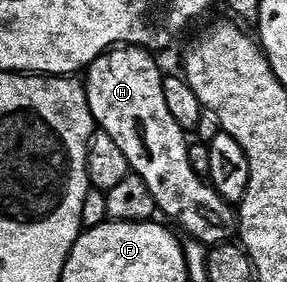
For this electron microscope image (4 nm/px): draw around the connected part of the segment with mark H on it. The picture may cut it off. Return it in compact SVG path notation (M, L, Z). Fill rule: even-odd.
M118 45L93 59L82 79L89 112L96 127L125 152L130 173L145 180L164 219L172 218L180 231L195 237L196 243L226 242L237 230L236 207L224 200L204 175L193 172L187 151L189 138L165 105L165 74L159 71L155 58L144 47Z

